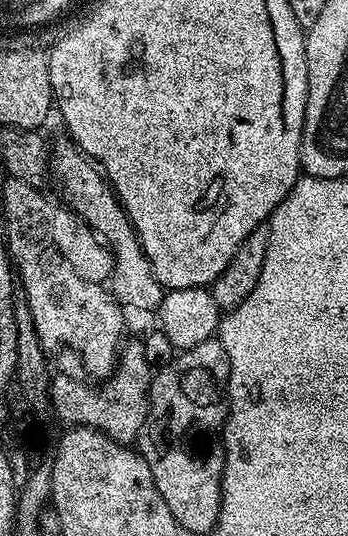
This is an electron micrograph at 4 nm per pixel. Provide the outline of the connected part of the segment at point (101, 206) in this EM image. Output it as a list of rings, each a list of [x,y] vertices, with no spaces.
[[[65,144],[59,147],[58,153],[56,149],[56,156],[52,161],[52,177],[53,180],[58,180],[58,185],[62,188],[61,200],[83,221],[87,223],[106,221],[104,241],[112,250],[114,298],[126,307],[131,305],[134,309],[157,310],[162,302],[164,286],[158,282],[152,271],[146,252],[142,250],[142,245],[138,242],[134,225],[128,219],[126,212],[122,210],[122,204],[114,196],[114,191],[110,188],[110,183],[105,176],[73,144]]]

